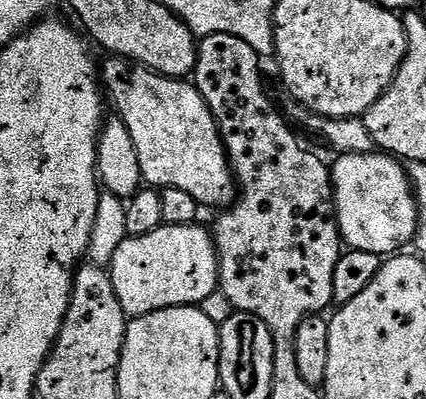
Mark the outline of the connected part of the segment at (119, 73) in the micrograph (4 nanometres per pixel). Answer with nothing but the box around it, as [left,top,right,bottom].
[100,56,236,208]

